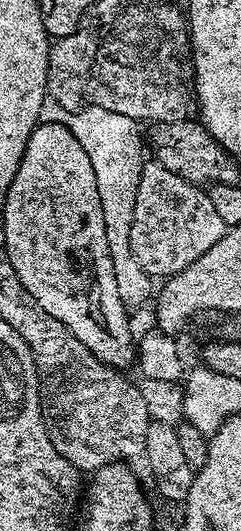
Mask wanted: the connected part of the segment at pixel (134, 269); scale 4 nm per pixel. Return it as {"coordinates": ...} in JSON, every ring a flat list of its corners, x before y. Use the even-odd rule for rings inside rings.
{"coordinates":[[48,99,44,106,41,107,40,121,44,123,62,123,66,125,71,132,77,137,77,141,84,145,84,151,92,162,95,170,96,187,100,192,99,214,104,217,104,231,106,248,109,251,109,257,112,258,112,271,116,278,116,289,119,290,121,303,127,307,127,310,142,306,146,301,151,300,154,293,153,278,146,274,144,269,140,268,140,263,136,260,136,255,132,253,131,231,132,218,135,212,136,189,139,188,139,179,142,176,142,147,144,151,144,141,140,139,138,131,139,124,137,120,120,113,114,113,108,109,101,109,100,106,83,106,77,112,64,109,59,103]]}

